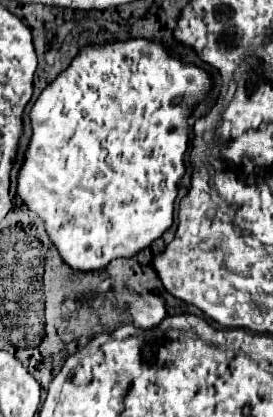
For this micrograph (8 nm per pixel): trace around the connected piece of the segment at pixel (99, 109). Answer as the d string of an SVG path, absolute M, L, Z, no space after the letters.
M131 39L131 41L125 41L125 43L119 41L119 43L111 43L111 45L91 45L91 47L85 47L77 55L77 59L73 59L69 69L63 71L41 93L41 97L37 99L37 103L31 109L33 137L31 137L31 143L29 143L29 149L27 149L27 155L25 155L25 163L23 163L21 173L19 173L17 178L16 195L25 201L29 211L35 211L37 215L43 217L47 233L51 235L53 245L59 249L63 261L69 267L81 269L81 271L93 271L93 269L101 269L101 267L109 265L111 259L133 257L143 247L151 245L151 241L161 237L161 233L165 229L171 227L171 223L173 223L173 201L177 197L177 181L183 177L183 153L189 147L187 119L189 119L189 115L191 115L191 111L193 111L193 107L197 103L209 99L209 91L213 89L213 85L215 85L215 81L211 79L211 75L207 71L203 71L203 69L199 69L195 65L181 63L177 57L167 53L167 49L161 43L153 43L153 41L147 41L147 39Z

